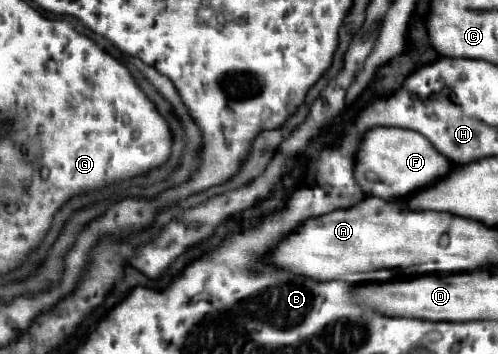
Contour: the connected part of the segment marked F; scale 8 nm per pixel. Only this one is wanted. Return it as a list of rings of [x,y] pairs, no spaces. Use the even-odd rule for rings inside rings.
[[[374,127],[364,133],[354,153],[354,177],[366,195],[400,201],[410,193],[442,179],[452,163],[440,155],[420,133],[398,127]]]

